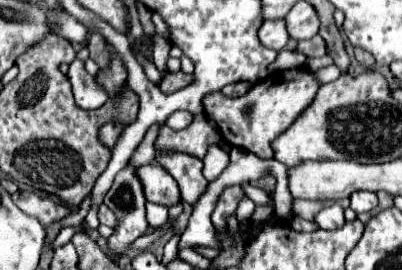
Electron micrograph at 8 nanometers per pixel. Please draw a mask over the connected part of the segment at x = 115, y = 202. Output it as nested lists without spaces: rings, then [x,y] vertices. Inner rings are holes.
[[[126,164],[124,170],[116,174],[112,190],[108,190],[104,204],[116,214],[118,224],[114,234],[108,238],[108,246],[114,252],[124,252],[136,238],[140,238],[146,228],[146,198],[140,186],[140,178],[136,178],[136,168]]]

